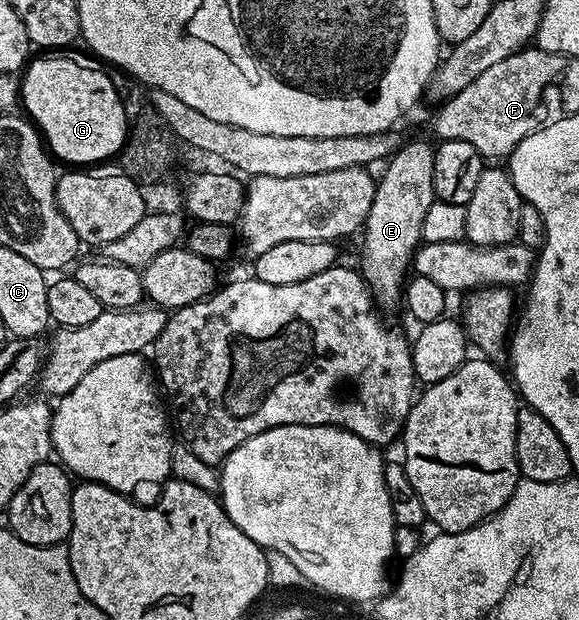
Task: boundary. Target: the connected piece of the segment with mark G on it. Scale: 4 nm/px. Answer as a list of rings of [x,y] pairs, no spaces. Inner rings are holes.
[[[66,55],[38,56],[21,74],[22,101],[26,104],[29,120],[40,130],[49,152],[59,162],[71,161],[74,167],[90,167],[93,161],[102,161],[113,153],[114,156],[121,154],[126,144],[128,117],[126,121],[126,109],[113,79],[90,65],[62,57]]]

